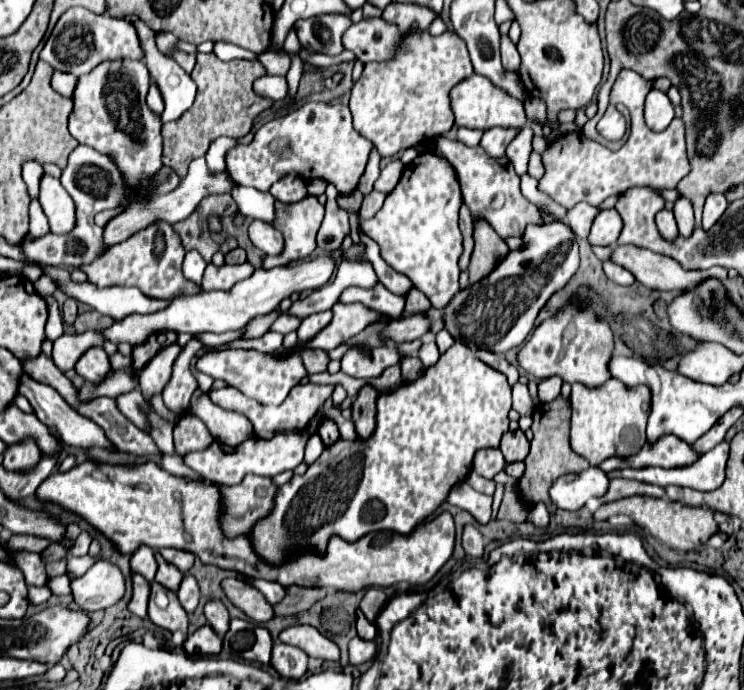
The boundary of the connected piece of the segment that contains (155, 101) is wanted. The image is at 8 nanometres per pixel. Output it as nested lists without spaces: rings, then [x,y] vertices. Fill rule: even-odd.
[[[152,82],[150,84],[150,90],[148,90],[148,104],[150,104],[150,108],[154,110],[154,112],[162,112],[164,110],[164,100],[162,100],[162,94],[158,92],[158,86]]]

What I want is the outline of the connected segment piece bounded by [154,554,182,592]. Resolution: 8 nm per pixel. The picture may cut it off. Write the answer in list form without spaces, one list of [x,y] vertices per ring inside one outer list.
[[[156,554],[156,560],[158,560],[158,572],[156,572],[156,582],[162,584],[164,588],[176,592],[180,588],[180,582],[182,582],[182,572],[174,566],[170,566],[160,554]]]

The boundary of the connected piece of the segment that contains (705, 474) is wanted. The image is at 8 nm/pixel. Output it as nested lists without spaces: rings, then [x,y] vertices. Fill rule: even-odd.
[[[720,442],[716,450],[702,454],[696,462],[678,468],[622,468],[607,473],[612,478],[626,478],[656,484],[656,486],[688,486],[692,490],[714,490],[724,480],[724,466],[728,460],[728,442]],[[622,470],[622,473],[621,473]]]

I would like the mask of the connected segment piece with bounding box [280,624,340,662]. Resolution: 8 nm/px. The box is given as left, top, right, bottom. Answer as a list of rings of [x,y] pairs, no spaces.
[[[306,624],[290,626],[290,628],[280,632],[280,640],[284,644],[290,644],[290,646],[304,650],[310,658],[334,660],[334,662],[340,660],[338,646],[332,640],[328,640],[326,636],[322,636],[314,626],[306,626]]]

